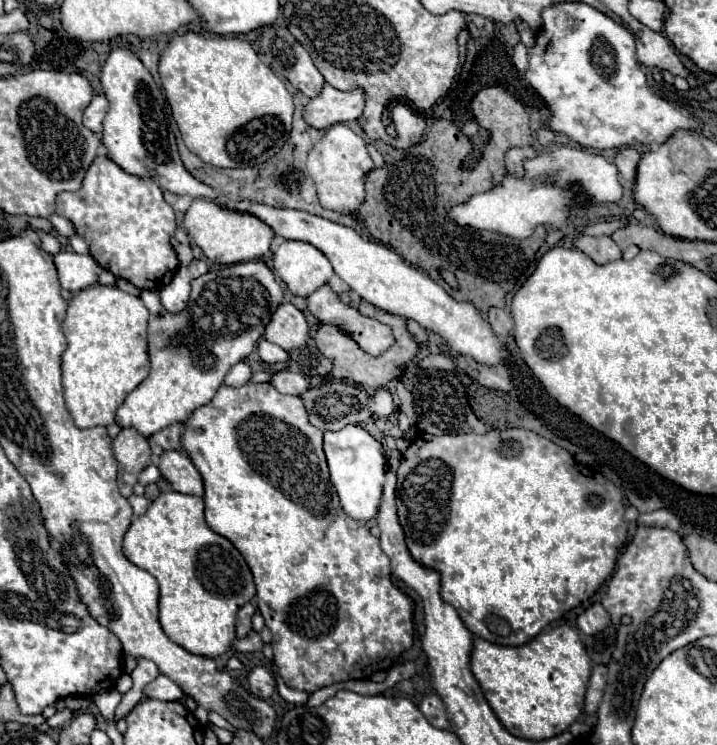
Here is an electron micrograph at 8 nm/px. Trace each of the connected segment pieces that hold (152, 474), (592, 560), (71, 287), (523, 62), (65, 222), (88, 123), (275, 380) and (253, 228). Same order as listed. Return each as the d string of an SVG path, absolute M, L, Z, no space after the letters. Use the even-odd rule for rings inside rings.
M149 463L141 473L139 473L139 483L141 485L149 485L149 483L157 483L161 479L161 471L155 463Z
M493 429L485 435L475 435L475 433L443 435L443 437L421 435L415 443L407 447L401 465L397 469L395 505L411 557L419 565L433 569L441 575L441 599L457 609L461 621L475 637L481 637L495 645L523 645L531 641L551 621L559 619L563 613L577 607L581 601L589 599L611 575L617 555L627 539L627 523L623 519L625 503L621 489L611 481L607 481L601 473L585 465L579 465L571 457L571 453L565 451L563 447L527 429L503 429L503 431ZM529 469L553 469L553 473L529 473Z
M75 251L55 253L53 263L57 267L61 287L71 293L93 285L97 281L97 275L103 271L91 255L79 255Z
M523 43L515 45L515 49L513 49L513 65L517 67L519 73L527 71L527 49L523 47Z
M53 213L53 215L49 217L49 221L53 223L55 231L57 231L59 235L63 235L63 237L71 237L71 235L75 233L73 223L71 223L69 219L65 219L65 217L61 217L61 215L57 215L57 213Z
M95 95L93 101L89 103L89 107L83 111L83 125L99 135L103 129L101 123L103 123L107 109L109 109L109 103L107 103L105 95Z
M283 369L283 371L277 371L271 375L271 381L269 381L279 393L287 393L287 395L301 395L305 393L305 389L309 387L305 377L301 373L295 373L291 369Z
M205 199L193 201L189 211L185 213L183 227L187 229L191 241L203 251L203 255L211 263L219 263L219 265L231 265L255 257L263 257L269 253L269 243L273 239L273 231L257 217L221 209L215 201L205 201Z

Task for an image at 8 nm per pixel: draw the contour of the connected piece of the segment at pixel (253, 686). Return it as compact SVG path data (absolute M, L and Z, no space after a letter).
M255 667L249 677L247 677L247 683L249 683L249 691L251 695L259 697L259 699L267 699L273 695L275 691L275 679L273 675L269 673L269 669L265 667Z

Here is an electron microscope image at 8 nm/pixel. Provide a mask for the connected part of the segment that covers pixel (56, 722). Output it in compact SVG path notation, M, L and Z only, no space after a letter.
M63 709L63 711L57 711L53 717L49 717L49 719L47 719L47 725L53 727L53 729L61 729L61 727L63 727L65 723L69 723L73 717L75 717L73 711Z

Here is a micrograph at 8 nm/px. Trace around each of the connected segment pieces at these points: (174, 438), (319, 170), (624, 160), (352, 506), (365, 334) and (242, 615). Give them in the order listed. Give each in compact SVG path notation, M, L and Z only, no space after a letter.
M173 423L149 437L149 445L155 457L159 457L163 451L175 449L175 451L185 451L181 445L181 435L185 431L185 423Z
M333 125L325 131L321 141L311 149L307 169L315 181L319 201L325 209L349 215L355 213L365 201L365 177L375 169L367 153L365 141L353 133L347 125Z
M623 147L623 149L619 149L619 153L613 159L613 163L619 169L619 177L621 177L621 185L623 185L625 193L631 191L631 187L633 187L633 173L635 173L639 157L641 155L635 147Z
M345 425L341 431L323 433L323 451L331 473L331 483L337 489L343 511L357 521L371 521L377 515L377 505L385 481L383 445L361 425Z
M327 285L307 297L307 309L319 321L335 323L343 331L351 333L353 339L371 355L383 353L389 345L393 345L393 335L389 333L387 325L379 323L377 319L363 317L357 313L357 309L341 303L337 293L333 293Z
M247 603L247 605L243 605L241 609L239 609L239 613L237 613L237 639L243 639L249 631L251 631L251 617L253 617L253 613L255 613L257 609L255 609L255 605L253 603Z

